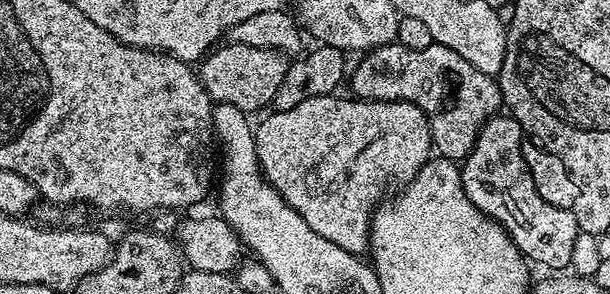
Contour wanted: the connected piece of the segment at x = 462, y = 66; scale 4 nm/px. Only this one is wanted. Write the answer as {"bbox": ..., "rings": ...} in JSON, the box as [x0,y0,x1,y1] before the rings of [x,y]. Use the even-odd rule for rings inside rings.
{"bbox":[350,42,504,162],"rings":[[[428,42],[425,48],[407,48],[400,43],[383,44],[359,57],[360,65],[350,72],[351,95],[362,100],[401,100],[418,106],[430,122],[435,155],[453,162],[464,161],[484,123],[501,111],[504,96],[499,83],[446,46]]]}

